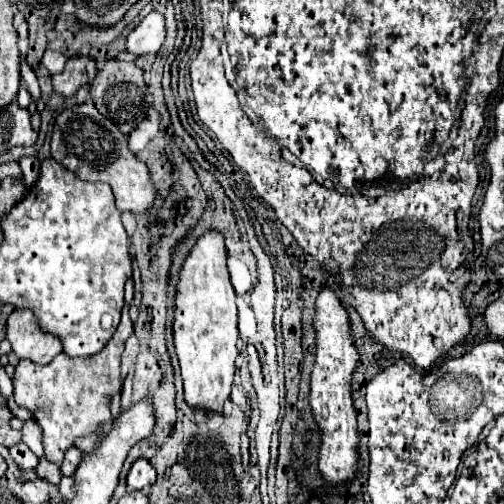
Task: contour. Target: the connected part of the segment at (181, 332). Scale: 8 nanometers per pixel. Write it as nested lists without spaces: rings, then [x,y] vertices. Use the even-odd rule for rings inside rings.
[[[206,231],[184,261],[174,317],[174,345],[182,369],[184,399],[192,409],[222,413],[236,373],[238,317],[236,295],[226,269],[224,237],[218,231]]]

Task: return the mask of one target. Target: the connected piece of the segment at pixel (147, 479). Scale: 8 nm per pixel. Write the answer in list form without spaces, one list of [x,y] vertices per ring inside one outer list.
[[[138,459],[130,473],[128,473],[128,491],[134,491],[134,489],[148,489],[150,485],[154,485],[156,481],[156,471],[154,467],[150,465],[150,461],[146,459]]]

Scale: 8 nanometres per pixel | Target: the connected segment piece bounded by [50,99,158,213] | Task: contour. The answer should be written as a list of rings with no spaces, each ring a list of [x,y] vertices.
[[[90,99],[82,105],[66,109],[56,117],[50,145],[52,145],[52,157],[62,167],[68,167],[68,171],[72,171],[82,181],[108,183],[114,191],[116,207],[120,211],[146,213],[154,205],[158,193],[150,179],[146,163],[140,163],[140,159],[128,147],[128,137],[112,121],[108,121],[102,113],[98,113],[98,109]]]

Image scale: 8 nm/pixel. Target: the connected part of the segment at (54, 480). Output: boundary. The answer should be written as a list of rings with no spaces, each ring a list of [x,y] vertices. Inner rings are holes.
[[[42,459],[42,461],[40,461],[40,465],[36,467],[36,473],[38,473],[42,479],[46,479],[48,483],[52,483],[52,485],[58,485],[60,479],[62,479],[60,467],[54,465],[54,463],[50,463],[48,459]]]

